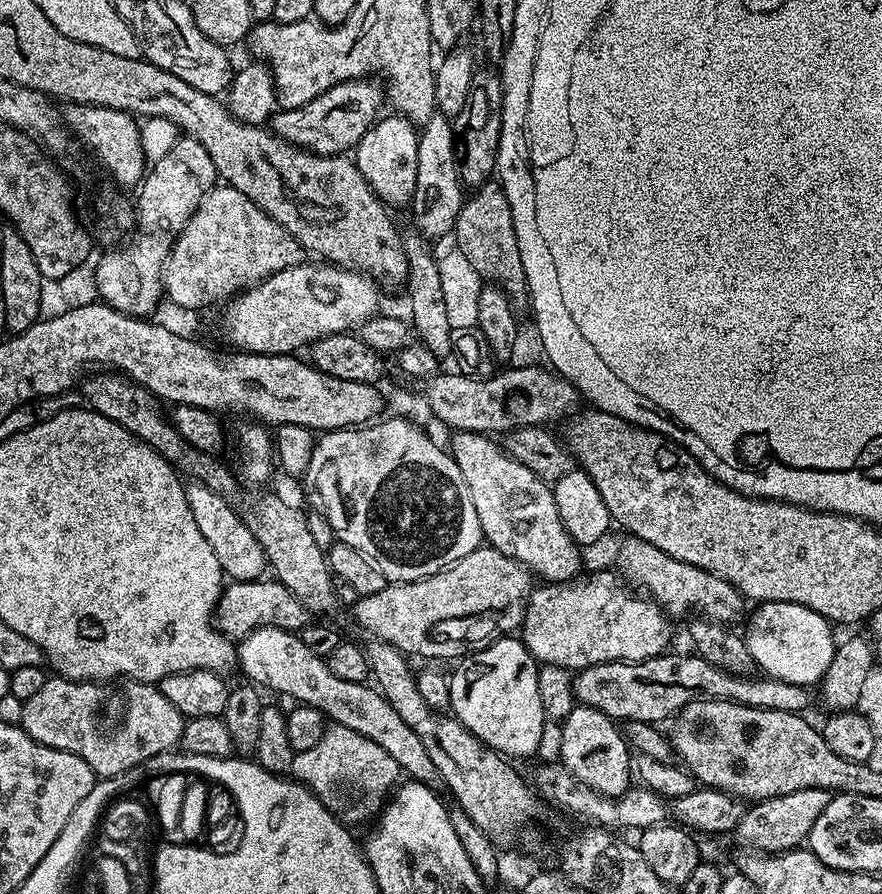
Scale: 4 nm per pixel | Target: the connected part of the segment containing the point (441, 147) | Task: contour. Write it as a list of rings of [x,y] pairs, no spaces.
[[[439,110],[419,129],[418,138],[418,182],[412,195],[410,211],[416,219],[415,231],[429,241],[436,242],[439,236],[453,231],[462,203],[462,185],[456,169],[456,143],[452,120]]]

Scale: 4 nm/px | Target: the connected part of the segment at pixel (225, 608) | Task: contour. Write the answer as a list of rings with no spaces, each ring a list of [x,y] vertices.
[[[249,578],[229,583],[220,593],[214,613],[216,629],[229,638],[243,638],[249,636],[254,629],[266,626],[299,630],[309,623],[309,620],[308,609],[275,578],[264,581],[260,581],[260,578]]]

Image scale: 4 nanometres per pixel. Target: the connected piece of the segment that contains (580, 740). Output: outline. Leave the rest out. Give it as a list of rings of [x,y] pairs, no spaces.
[[[580,704],[564,719],[561,728],[558,760],[579,784],[590,786],[599,796],[615,798],[628,791],[634,780],[634,756],[617,721],[597,708]]]

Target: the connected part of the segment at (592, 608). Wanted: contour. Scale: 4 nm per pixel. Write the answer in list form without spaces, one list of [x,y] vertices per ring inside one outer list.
[[[592,572],[588,580],[540,586],[544,588],[537,587],[528,597],[522,639],[537,661],[569,670],[623,660],[633,664],[661,655],[673,643],[673,621],[664,609],[651,598],[632,596],[633,589],[613,572]]]

